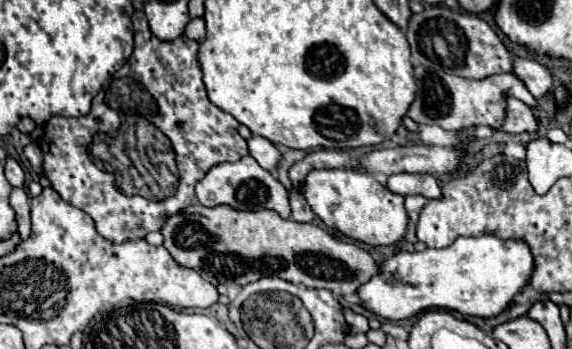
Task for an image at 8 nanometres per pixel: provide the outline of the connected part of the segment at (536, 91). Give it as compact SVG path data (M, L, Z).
M513 58L513 60L515 60L513 74L517 74L525 82L525 86L529 88L529 92L535 98L543 96L551 88L553 80L551 80L551 74L545 66L537 64L537 62L527 62L525 64L525 60L521 60L521 58Z

